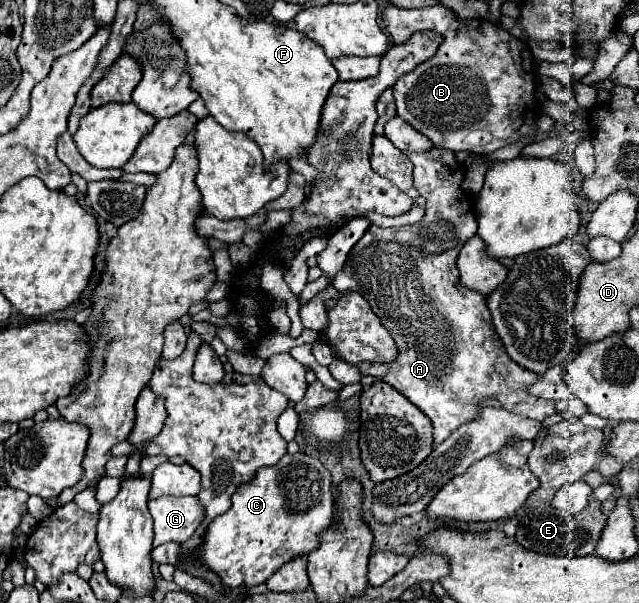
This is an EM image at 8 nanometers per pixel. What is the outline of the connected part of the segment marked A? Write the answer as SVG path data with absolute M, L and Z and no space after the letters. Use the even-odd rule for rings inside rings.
M431 149L425 153L409 153L409 159L415 165L415 187L419 195L427 199L425 217L419 223L403 227L379 229L377 225L371 225L351 249L345 267L331 281L331 285L339 293L347 289L359 291L369 301L375 315L381 317L383 325L389 329L401 351L399 357L391 363L361 363L361 373L387 381L415 407L419 407L433 423L435 443L443 443L455 429L473 421L481 413L479 403L489 397L503 401L503 409L507 409L509 413L542 422L549 413L555 413L555 401L547 401L529 393L529 387L539 379L539 375L523 369L507 357L503 343L499 341L493 329L485 297L465 289L459 283L457 255L461 251L461 245L477 233L473 195L469 191L463 191L461 187L465 177L463 165L455 159L453 151L439 149Z

